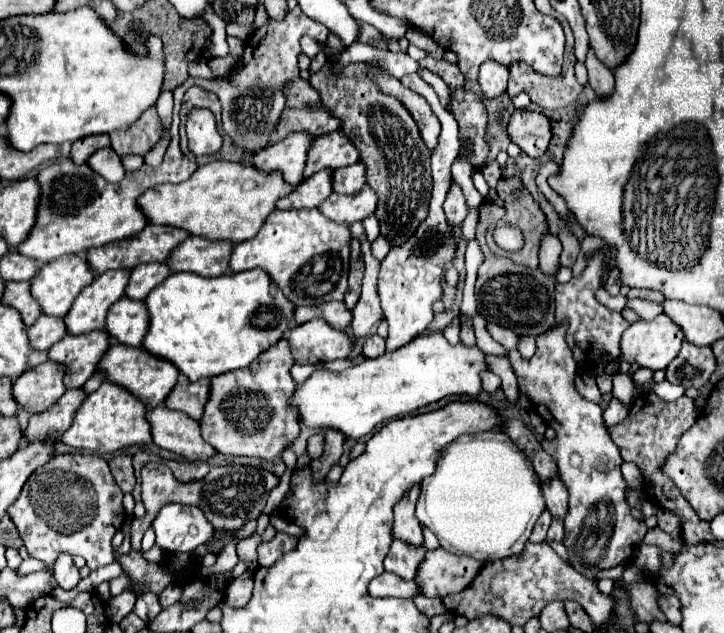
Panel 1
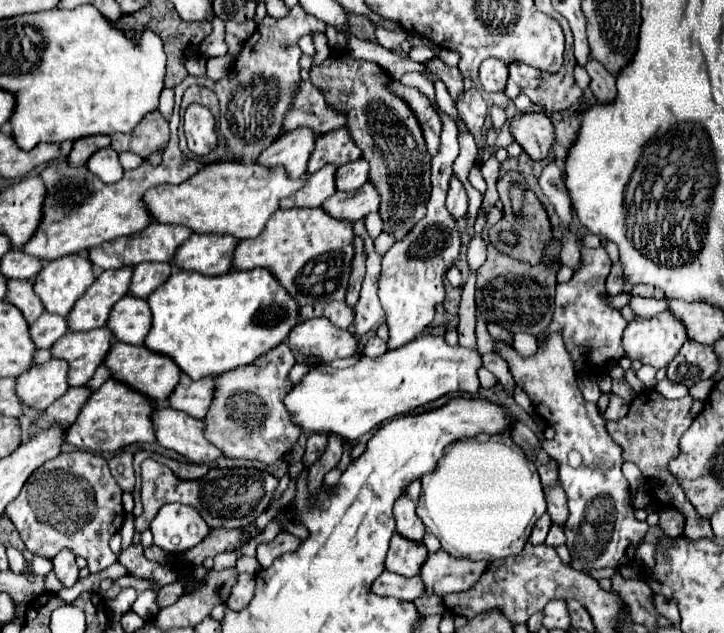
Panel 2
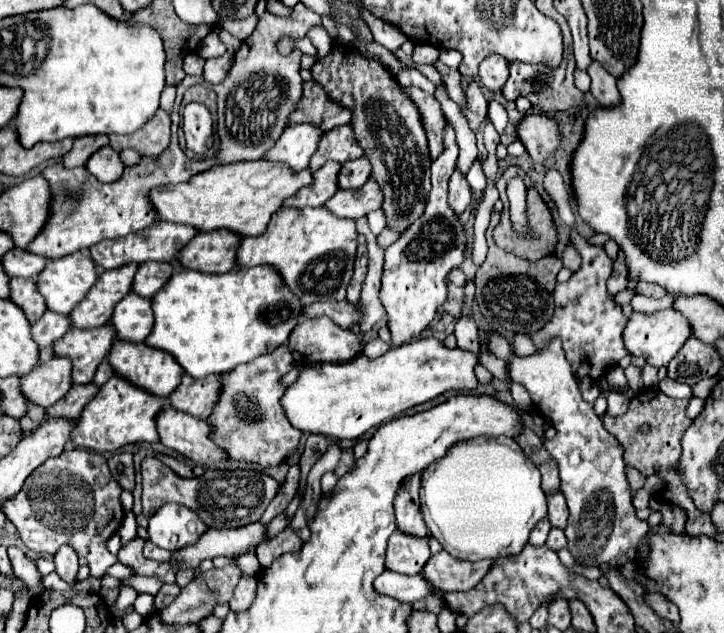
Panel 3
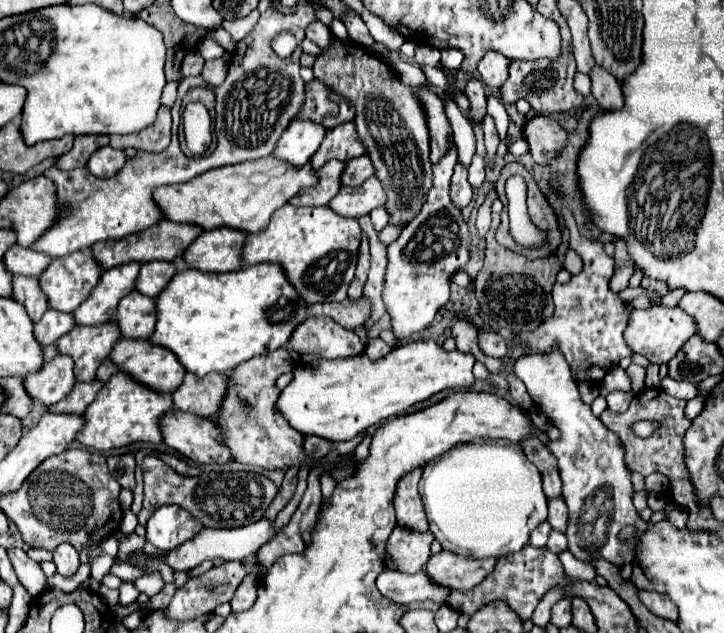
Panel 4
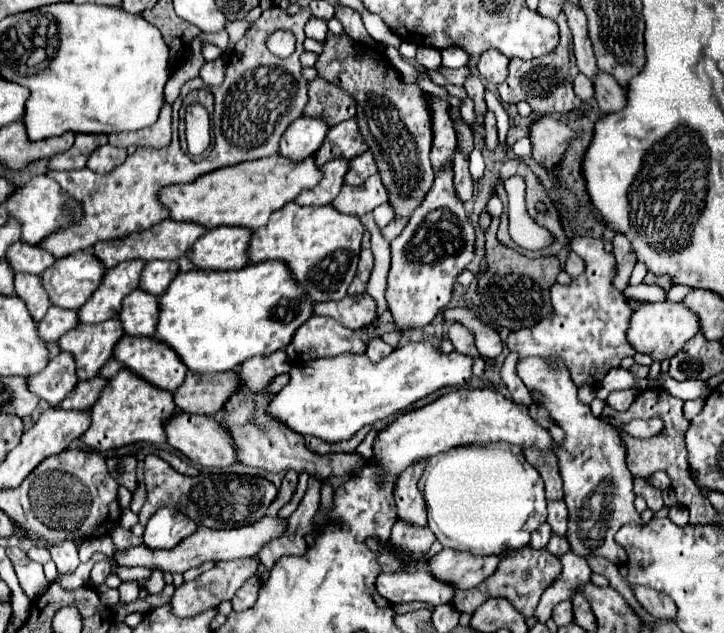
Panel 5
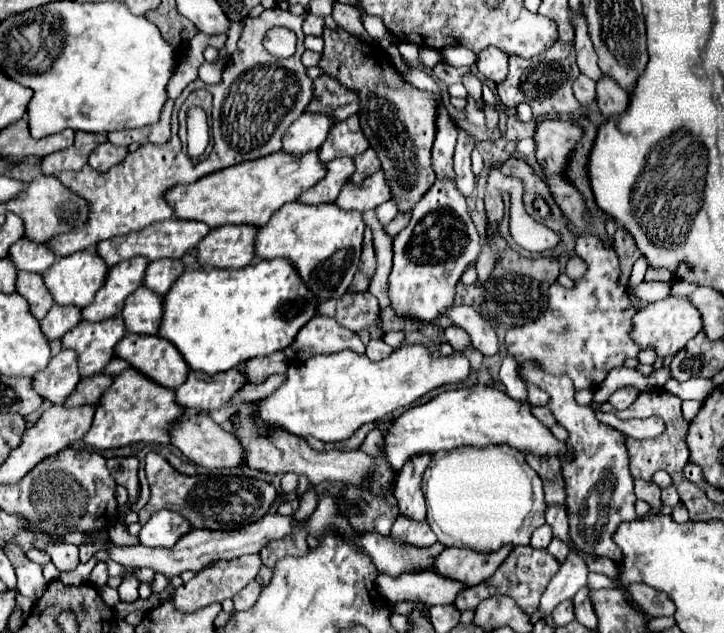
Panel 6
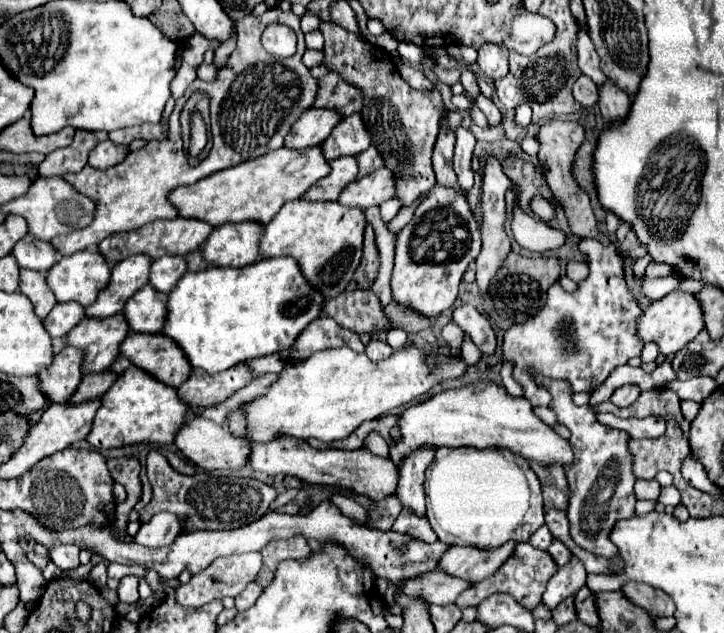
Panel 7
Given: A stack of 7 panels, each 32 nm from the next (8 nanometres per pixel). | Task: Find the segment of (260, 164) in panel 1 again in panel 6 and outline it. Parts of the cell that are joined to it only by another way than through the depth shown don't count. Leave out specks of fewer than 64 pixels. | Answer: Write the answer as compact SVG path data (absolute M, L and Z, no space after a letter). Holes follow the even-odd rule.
M304 112L282 138L282 152L292 156L302 156L310 150L318 150L330 132L328 116L308 116Z

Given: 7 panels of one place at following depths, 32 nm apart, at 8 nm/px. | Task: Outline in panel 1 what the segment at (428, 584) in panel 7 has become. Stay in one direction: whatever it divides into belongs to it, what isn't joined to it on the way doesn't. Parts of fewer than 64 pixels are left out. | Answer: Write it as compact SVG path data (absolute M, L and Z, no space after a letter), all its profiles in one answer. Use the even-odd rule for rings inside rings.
M384 572L370 582L368 592L374 598L414 598L418 594L418 588L414 580L404 582L404 580L398 580L398 576Z

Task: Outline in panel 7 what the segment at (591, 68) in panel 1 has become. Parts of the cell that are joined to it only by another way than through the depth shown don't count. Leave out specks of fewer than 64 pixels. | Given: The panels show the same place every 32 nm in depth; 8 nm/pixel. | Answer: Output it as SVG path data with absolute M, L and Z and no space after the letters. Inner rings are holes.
M606 80L602 86L598 86L598 106L606 124L624 118L628 114L630 104L630 96L624 90L620 90L612 80Z

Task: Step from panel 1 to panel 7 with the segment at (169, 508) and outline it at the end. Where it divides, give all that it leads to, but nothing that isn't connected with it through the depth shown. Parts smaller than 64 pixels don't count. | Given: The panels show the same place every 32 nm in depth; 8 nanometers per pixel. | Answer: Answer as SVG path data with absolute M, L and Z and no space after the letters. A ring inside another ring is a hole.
M158 512L156 516L150 518L150 522L142 524L138 534L134 536L134 542L148 548L158 548L172 544L180 534L182 534L180 518L172 512Z

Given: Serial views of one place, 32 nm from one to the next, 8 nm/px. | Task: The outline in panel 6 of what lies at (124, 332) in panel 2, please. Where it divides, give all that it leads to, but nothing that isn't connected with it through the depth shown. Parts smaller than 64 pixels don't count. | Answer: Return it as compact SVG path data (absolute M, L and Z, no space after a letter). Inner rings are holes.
M138 288L132 292L122 310L122 320L126 332L152 336L156 334L156 324L160 324L160 296L148 292L148 288Z

